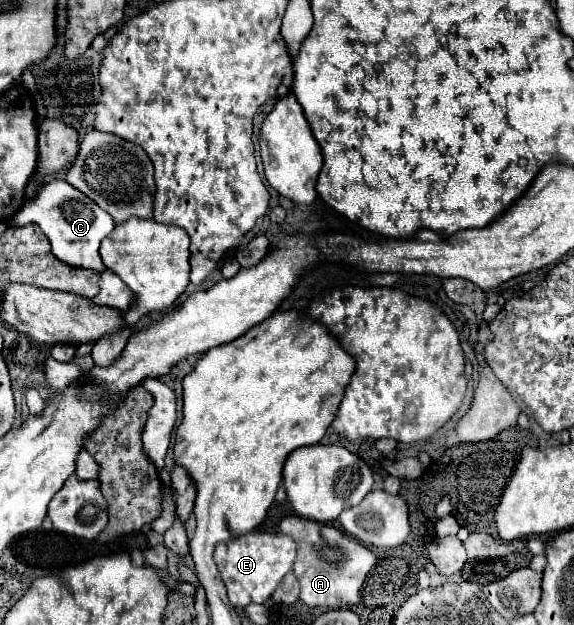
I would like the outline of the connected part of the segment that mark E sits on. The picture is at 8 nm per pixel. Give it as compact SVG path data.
M246 533L230 543L218 543L214 549L214 561L220 577L228 589L228 601L234 607L250 603L266 603L274 593L280 579L292 571L296 559L296 543L290 537L278 533Z

